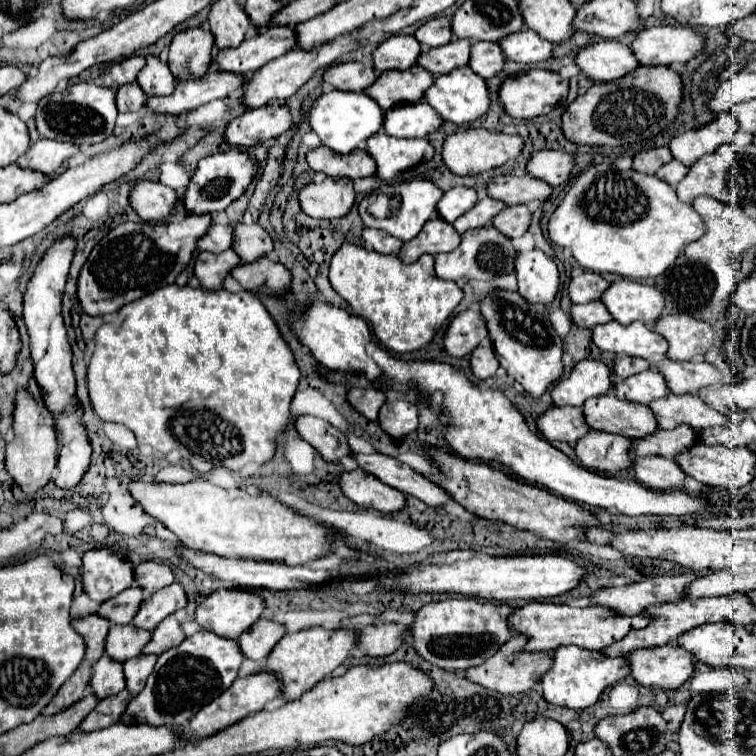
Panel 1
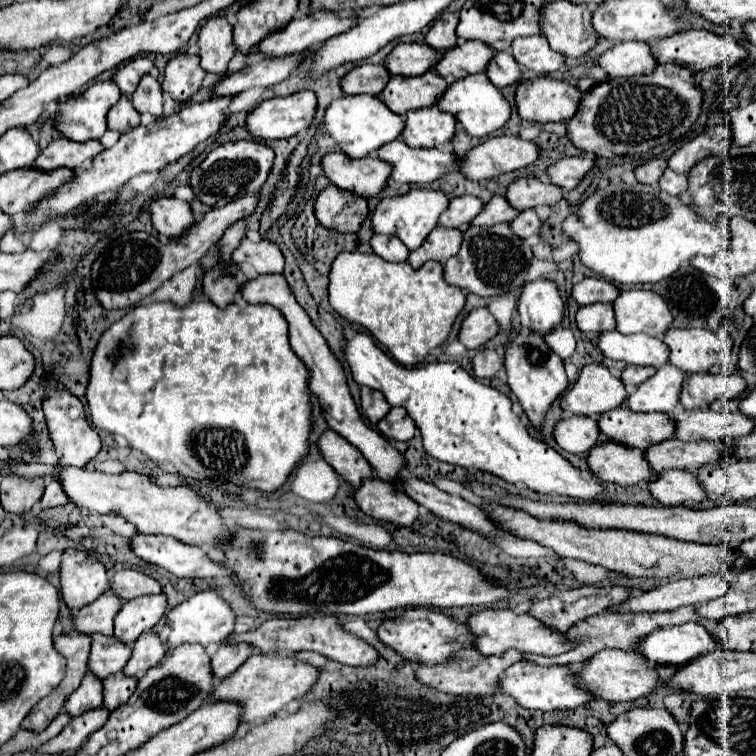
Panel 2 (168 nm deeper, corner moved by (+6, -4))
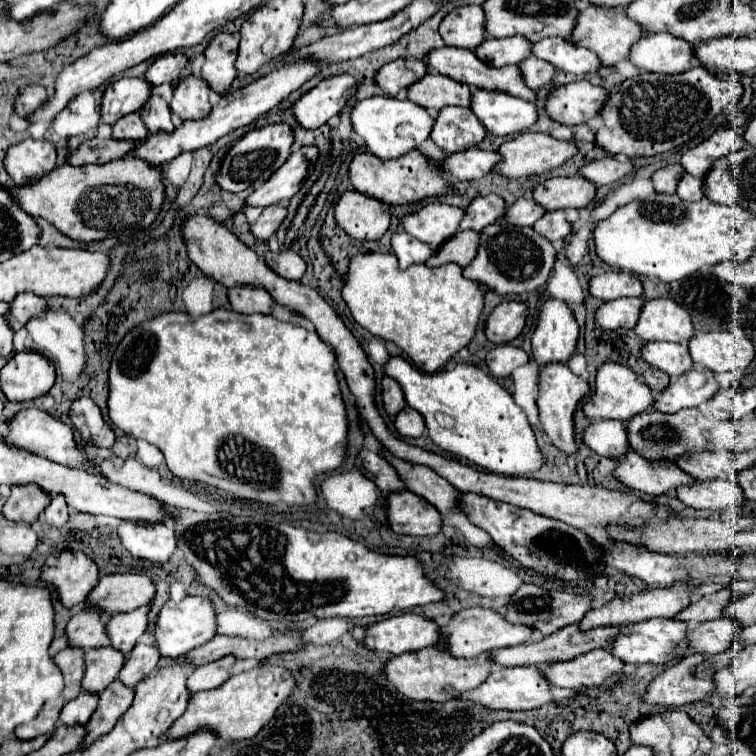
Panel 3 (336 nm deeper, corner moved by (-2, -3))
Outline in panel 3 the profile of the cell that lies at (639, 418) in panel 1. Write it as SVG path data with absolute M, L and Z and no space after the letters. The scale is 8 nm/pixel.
M682 409L674 415L666 415L660 411L644 411L636 417L632 417L630 421L626 421L626 431L628 431L628 441L630 447L642 455L644 459L650 461L660 461L660 459L668 459L674 461L686 453L698 453L698 451L706 451L708 441L704 437L704 433L710 429L710 421L698 411L698 409Z

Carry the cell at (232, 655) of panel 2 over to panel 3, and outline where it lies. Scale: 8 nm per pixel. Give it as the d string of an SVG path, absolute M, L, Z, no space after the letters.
M226 657L226 659L218 659L216 663L208 663L204 667L196 667L194 673L188 677L186 687L188 691L194 695L198 691L208 691L214 687L220 687L226 679L228 679L228 669L230 665L234 665L234 657Z

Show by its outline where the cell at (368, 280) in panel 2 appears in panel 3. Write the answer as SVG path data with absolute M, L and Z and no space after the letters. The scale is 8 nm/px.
M392 253L356 255L350 261L348 281L342 289L342 299L346 301L356 323L360 323L364 329L380 339L394 341L416 363L416 367L424 369L426 373L436 373L454 353L458 353L474 339L484 309L484 293L480 291L480 285L466 279L456 263L448 263L436 269L430 269L426 265L412 265L402 271L398 267L396 255Z

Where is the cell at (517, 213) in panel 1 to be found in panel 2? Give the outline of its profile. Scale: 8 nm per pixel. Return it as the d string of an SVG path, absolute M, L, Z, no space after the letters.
M524 210L516 216L516 220L508 222L508 226L512 228L512 232L520 238L528 238L532 234L538 234L540 232L540 220L536 216L534 210Z

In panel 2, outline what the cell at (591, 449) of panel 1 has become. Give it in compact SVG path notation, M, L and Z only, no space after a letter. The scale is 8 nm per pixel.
M600 442L588 452L588 468L602 482L614 482L620 486L632 486L654 478L644 452L616 442Z

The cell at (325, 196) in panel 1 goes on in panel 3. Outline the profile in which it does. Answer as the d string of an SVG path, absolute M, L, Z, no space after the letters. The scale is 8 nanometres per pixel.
M358 191L344 193L336 205L334 215L338 225L358 241L380 239L390 229L392 219L390 207L386 203Z

